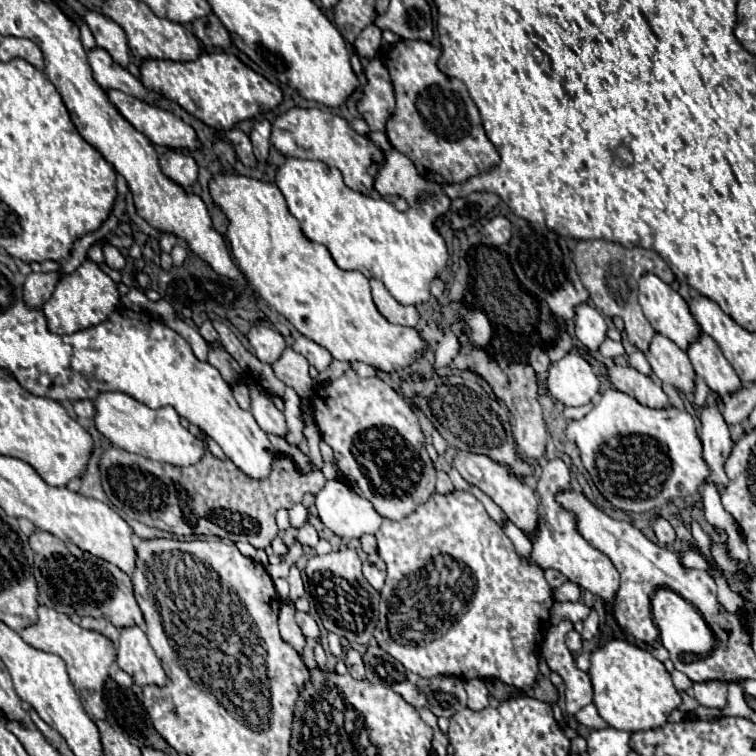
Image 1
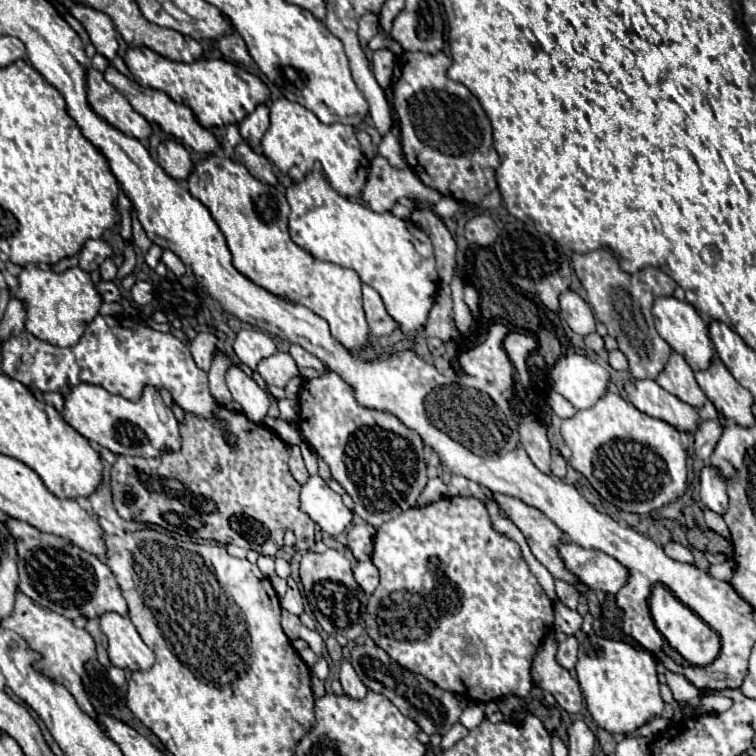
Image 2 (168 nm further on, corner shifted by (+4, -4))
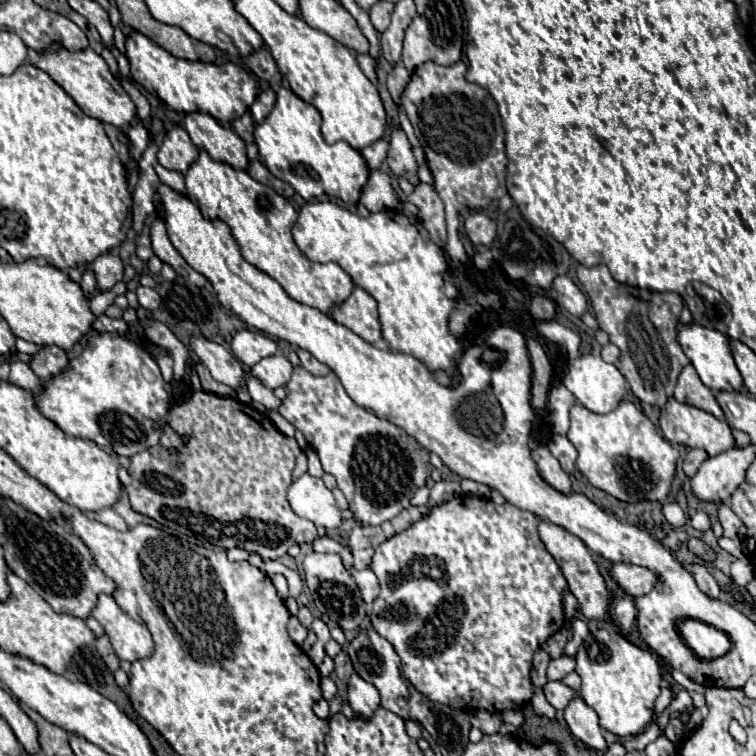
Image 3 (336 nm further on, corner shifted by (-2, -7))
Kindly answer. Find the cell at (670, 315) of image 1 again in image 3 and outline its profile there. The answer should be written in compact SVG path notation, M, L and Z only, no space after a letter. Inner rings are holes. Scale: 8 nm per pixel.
M690 324L690 326L678 326L678 342L684 350L684 354L690 358L692 366L696 368L700 380L714 392L740 392L744 390L744 380L742 374L738 372L732 352L730 352L730 340L718 332L718 330L706 330L700 324Z

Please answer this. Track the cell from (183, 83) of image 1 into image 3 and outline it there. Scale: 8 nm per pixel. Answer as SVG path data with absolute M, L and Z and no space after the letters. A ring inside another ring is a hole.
M132 30L126 38L126 58L130 60L130 72L136 84L154 92L168 108L176 112L206 112L218 122L226 124L240 118L260 94L256 80L240 66L206 64L174 58L168 50L154 44L148 36Z

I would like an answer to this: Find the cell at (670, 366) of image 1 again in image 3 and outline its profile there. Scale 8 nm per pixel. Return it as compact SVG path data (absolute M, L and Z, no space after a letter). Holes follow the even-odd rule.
M688 364L688 366L682 370L682 374L680 374L680 378L678 378L678 386L676 386L676 390L674 390L674 398L676 398L678 402L696 406L696 408L700 408L700 410L704 410L704 412L710 412L710 414L716 416L716 418L724 418L724 412L722 412L722 408L718 406L712 390L702 384L702 380L698 378L698 374L696 374L696 370L694 370L692 364Z

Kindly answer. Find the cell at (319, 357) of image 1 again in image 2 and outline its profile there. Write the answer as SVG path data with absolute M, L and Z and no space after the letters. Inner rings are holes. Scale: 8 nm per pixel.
M290 345L290 355L294 357L298 367L312 367L316 371L324 369L324 363L318 357L314 357L312 353L308 353L306 349L302 349L300 345Z

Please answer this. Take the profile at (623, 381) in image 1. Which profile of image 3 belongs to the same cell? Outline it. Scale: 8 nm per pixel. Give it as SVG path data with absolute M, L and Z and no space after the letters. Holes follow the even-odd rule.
M670 398L660 412L660 428L670 442L674 440L676 426L682 426L688 432L688 448L704 448L708 456L716 456L736 446L726 420L718 420L700 408L680 404Z

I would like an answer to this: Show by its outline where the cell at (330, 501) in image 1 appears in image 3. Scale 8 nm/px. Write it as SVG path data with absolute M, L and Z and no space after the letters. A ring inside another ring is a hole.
M302 474L288 486L288 502L292 510L324 528L338 528L342 522L342 512L336 506L334 494L324 486L320 478Z

